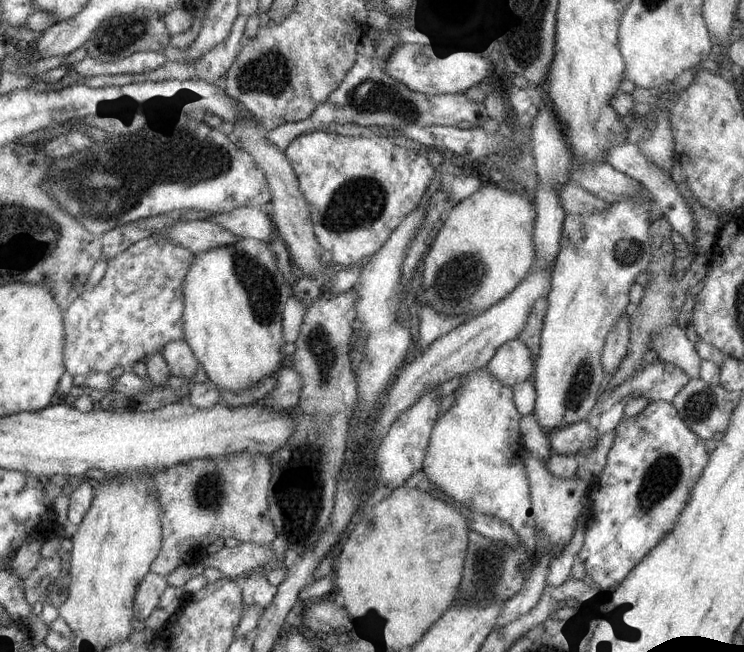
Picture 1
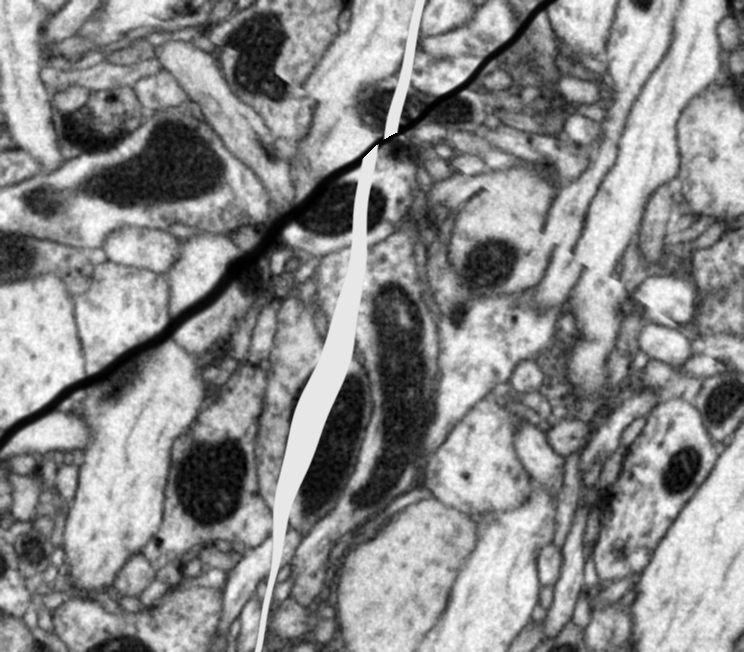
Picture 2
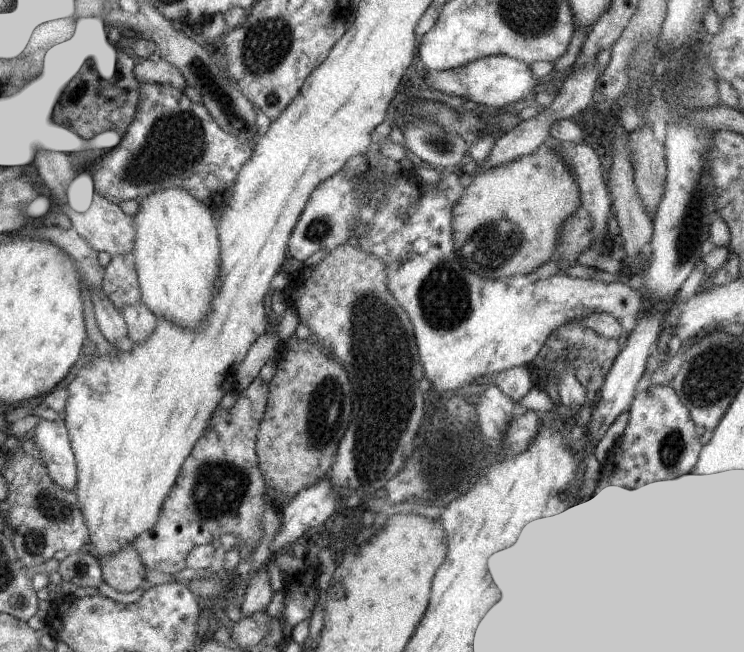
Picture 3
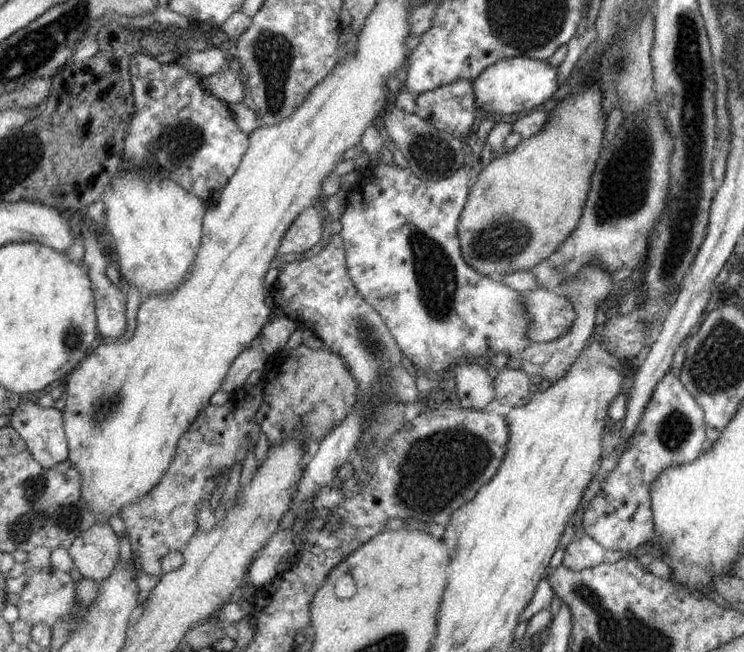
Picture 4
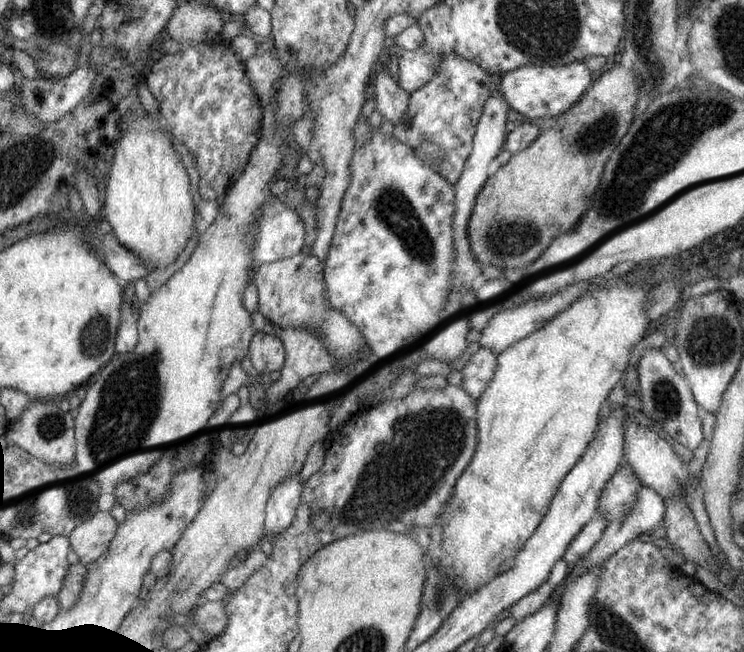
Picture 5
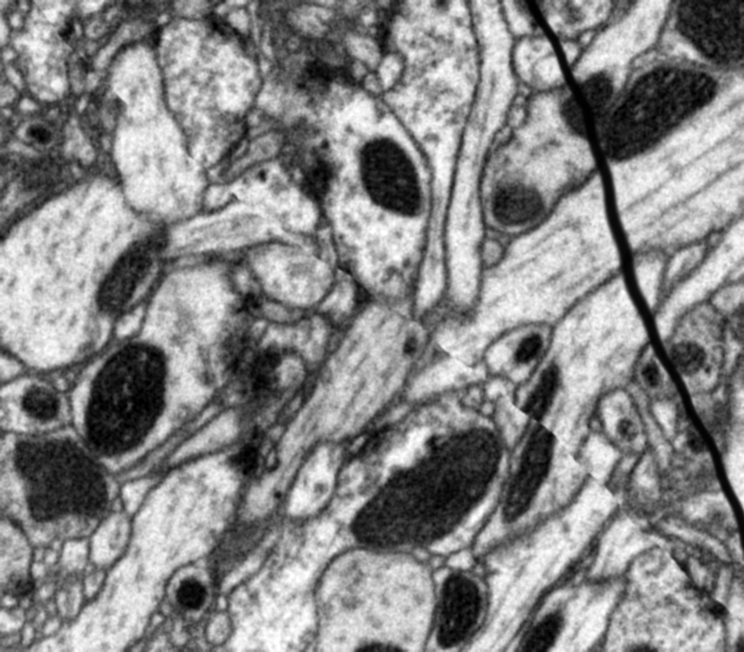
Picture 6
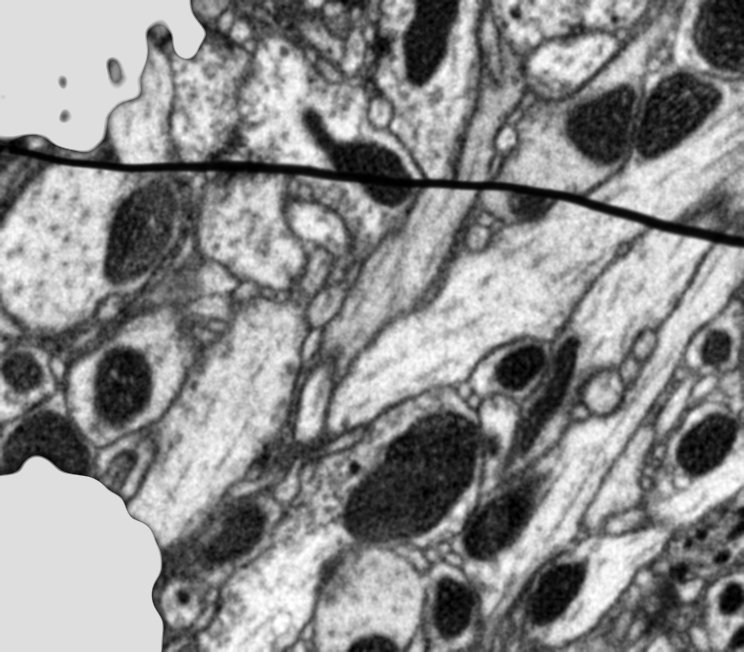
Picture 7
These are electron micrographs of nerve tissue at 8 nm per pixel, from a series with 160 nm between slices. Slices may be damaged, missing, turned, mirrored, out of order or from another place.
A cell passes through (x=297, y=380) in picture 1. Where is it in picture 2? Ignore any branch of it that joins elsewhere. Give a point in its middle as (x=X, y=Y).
(x=215, y=492)

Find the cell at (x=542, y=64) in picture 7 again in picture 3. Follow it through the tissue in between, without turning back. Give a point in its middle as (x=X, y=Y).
(x=496, y=82)

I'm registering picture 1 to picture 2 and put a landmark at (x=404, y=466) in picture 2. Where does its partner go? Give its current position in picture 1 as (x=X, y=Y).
(x=387, y=457)

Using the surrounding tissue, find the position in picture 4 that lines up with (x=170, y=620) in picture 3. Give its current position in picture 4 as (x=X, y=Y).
(x=159, y=619)

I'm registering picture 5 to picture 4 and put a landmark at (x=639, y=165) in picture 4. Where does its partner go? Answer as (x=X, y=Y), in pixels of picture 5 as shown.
(x=645, y=185)

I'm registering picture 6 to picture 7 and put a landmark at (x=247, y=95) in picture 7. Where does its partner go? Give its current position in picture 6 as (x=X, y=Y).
(x=246, y=73)

